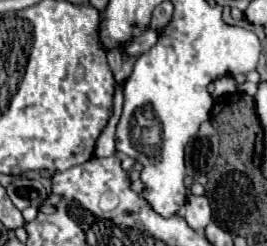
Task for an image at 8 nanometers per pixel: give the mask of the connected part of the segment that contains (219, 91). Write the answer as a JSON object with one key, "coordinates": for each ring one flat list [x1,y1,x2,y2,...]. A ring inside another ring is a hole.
{"coordinates":[[229,76,217,78,217,80,215,80,215,92,213,92,213,96,231,94,231,92,235,92,235,90,237,90,237,82,235,82,233,78,229,78]]}

